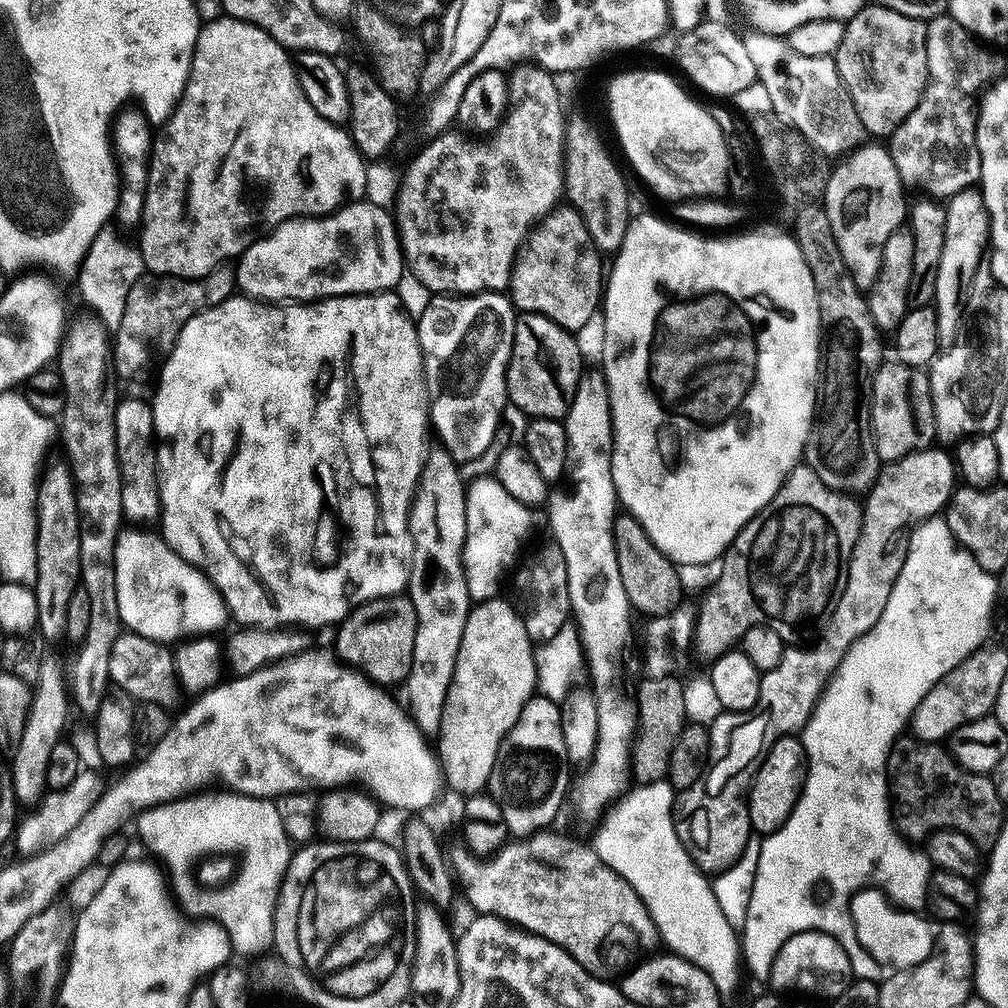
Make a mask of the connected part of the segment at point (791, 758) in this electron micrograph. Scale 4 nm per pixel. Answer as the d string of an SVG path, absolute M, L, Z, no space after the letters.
M799 735L783 736L772 743L748 790L748 813L753 833L776 832L786 822L786 818L790 818L798 798L804 793L807 773L808 755Z

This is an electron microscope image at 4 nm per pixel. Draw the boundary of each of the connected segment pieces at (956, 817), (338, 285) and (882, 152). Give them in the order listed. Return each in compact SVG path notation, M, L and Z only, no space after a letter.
M911 734L901 735L900 739L892 744L888 755L888 795L892 822L896 826L896 831L908 842L924 842L933 833L947 830L966 834L975 842L977 848L988 850L996 843L998 834L1006 823L1006 804L1000 800L991 775L966 770L943 743L918 740Z
M367 199L345 204L336 212L331 212L329 216L302 216L299 220L287 220L284 224L272 229L267 236L261 236L255 240L245 252L235 261L235 287L249 300L261 302L300 302L305 298L315 298L316 300L327 300L329 296L364 296L367 292L386 292L395 289L402 274L406 272L404 256L400 248L400 238L396 230L393 217L384 208L379 208L376 204L368 204Z
M864 142L848 152L840 161L841 164L831 169L824 191L824 209L826 218L830 218L830 230L834 230L834 238L838 242L838 250L842 254L842 262L846 262L846 270L854 278L861 290L871 288L878 278L878 270L882 266L882 249L886 246L886 238L894 234L894 230L905 227L910 211L909 197L904 197L906 185L898 174L898 166L894 166L894 158L887 147L880 142Z

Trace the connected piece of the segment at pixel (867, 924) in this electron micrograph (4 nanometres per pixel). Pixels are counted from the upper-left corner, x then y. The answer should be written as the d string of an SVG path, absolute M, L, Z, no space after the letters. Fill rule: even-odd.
M861 888L852 896L845 913L849 927L852 930L850 937L853 940L852 948L847 952L847 958L851 962L852 973L857 979L872 980L876 983L883 982L892 977L896 972L902 972L906 968L920 965L929 957L935 948L936 932L929 922L919 913L901 909L892 904L883 891L878 888Z

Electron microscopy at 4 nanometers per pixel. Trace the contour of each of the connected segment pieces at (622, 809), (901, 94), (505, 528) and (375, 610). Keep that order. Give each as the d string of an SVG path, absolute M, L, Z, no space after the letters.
M667 779L633 787L625 791L603 813L604 821L597 826L596 837L591 837L590 843L605 866L621 876L644 903L656 927L657 937L668 947L665 949L710 974L710 982L714 982L721 997L728 998L740 984L740 972L742 976L740 938L737 929L732 928L730 922L726 922L726 914L722 914L718 898L714 898L709 877L692 861L686 846L682 846L672 817L673 811L674 789Z
M869 3L858 14L854 14L844 25L842 46L838 46L834 57L837 72L841 76L842 85L850 94L858 117L861 118L865 133L872 138L890 138L906 118L910 118L910 110L918 106L922 94L928 85L928 25L925 21L915 20L906 14L898 14L898 10L890 10L886 6Z
M492 474L480 476L473 484L469 483L464 501L466 502L464 577L468 599L472 602L494 600L501 595L500 583L503 580L505 583L506 577L521 559L520 547L527 542L528 535L532 532L533 509L527 504L518 502L518 498L510 498L510 494L506 494L506 490Z
M407 595L383 596L381 600L367 600L360 604L335 629L336 648L334 652L345 665L363 674L373 685L403 685L410 674L410 662L414 658L414 634L416 633L416 611Z

